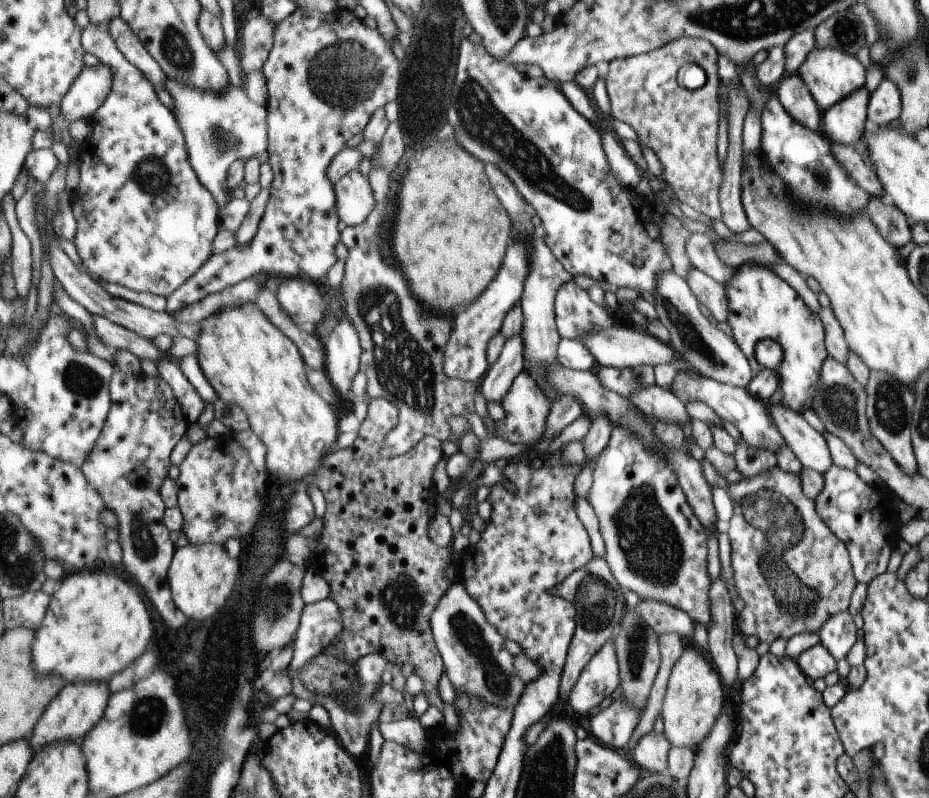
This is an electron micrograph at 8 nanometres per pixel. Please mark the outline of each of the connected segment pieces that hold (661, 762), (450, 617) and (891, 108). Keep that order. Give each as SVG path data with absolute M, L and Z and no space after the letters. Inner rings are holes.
M651 730L627 753L643 773L661 774L666 771L666 754L670 747L663 733Z
M453 580L435 607L432 629L444 660L446 674L457 694L461 691L481 697L486 703L514 710L525 693L527 683L518 675L514 655L505 648L503 634L487 620L482 606L471 598L460 580Z
M885 76L868 96L866 104L867 123L875 126L889 125L900 115L898 88Z

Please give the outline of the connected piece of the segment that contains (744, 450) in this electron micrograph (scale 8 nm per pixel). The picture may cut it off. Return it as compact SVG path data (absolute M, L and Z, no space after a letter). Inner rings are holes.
M738 439L732 452L736 470L741 477L750 477L768 471L776 464L774 454L767 449L749 448L743 439Z

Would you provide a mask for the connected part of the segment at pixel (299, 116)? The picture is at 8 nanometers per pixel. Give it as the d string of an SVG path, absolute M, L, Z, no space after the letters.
M337 5L332 13L318 10L297 9L284 21L276 23L274 45L262 70L268 88L268 126L270 145L267 150L274 178L271 198L263 220L254 239L246 245L212 256L193 277L182 284L167 298L167 312L174 313L183 307L201 302L206 296L221 292L227 287L259 275L285 274L285 278L319 278L338 260L336 244L342 239L341 218L338 213L338 196L329 180L329 165L345 142L355 134L365 132L374 114L379 109L395 102L401 92L402 67L393 54L390 42L379 32L378 27L369 28L354 11Z

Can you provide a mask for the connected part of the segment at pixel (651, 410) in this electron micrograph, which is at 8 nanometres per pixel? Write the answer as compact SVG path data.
M598 365L596 373L607 388L627 397L643 414L683 426L687 422L689 416L684 404L668 390L654 384L643 386L634 369Z

